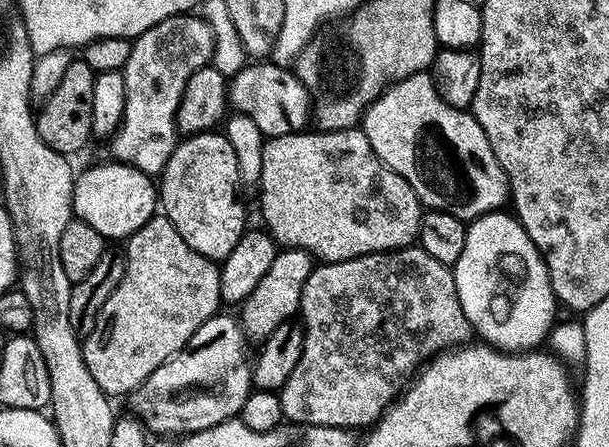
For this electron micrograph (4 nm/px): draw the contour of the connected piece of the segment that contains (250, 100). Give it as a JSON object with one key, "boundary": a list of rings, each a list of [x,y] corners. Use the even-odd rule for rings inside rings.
{"boundary":[[[252,62],[229,81],[229,105],[237,112],[250,116],[266,138],[301,131],[312,114],[312,97],[297,75],[278,62]]]}

